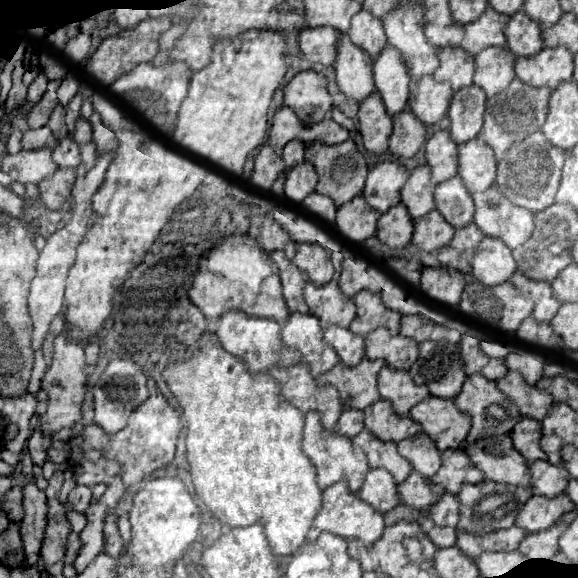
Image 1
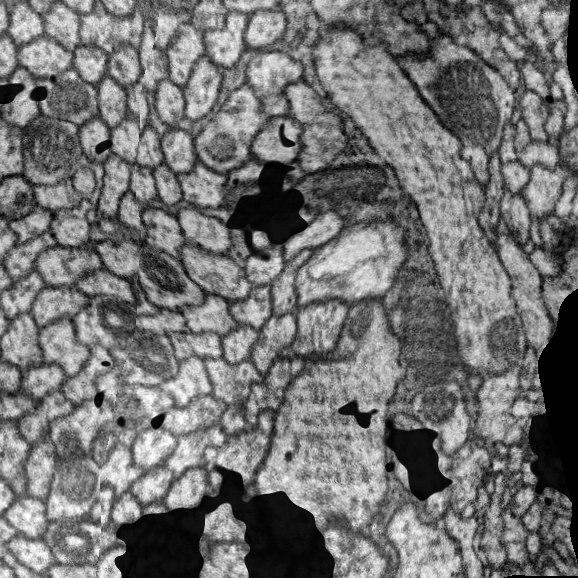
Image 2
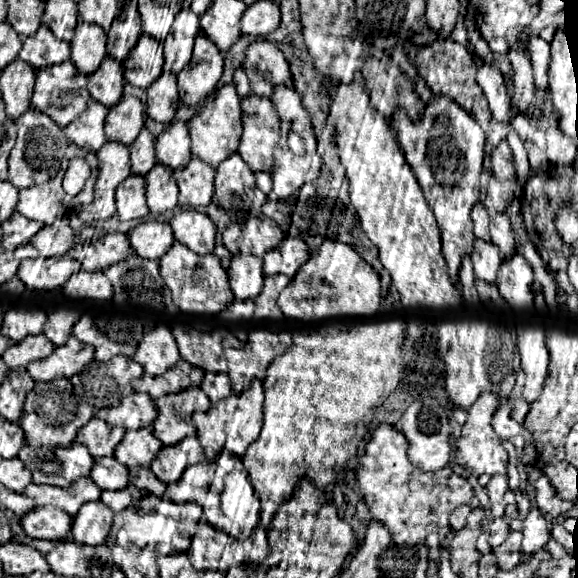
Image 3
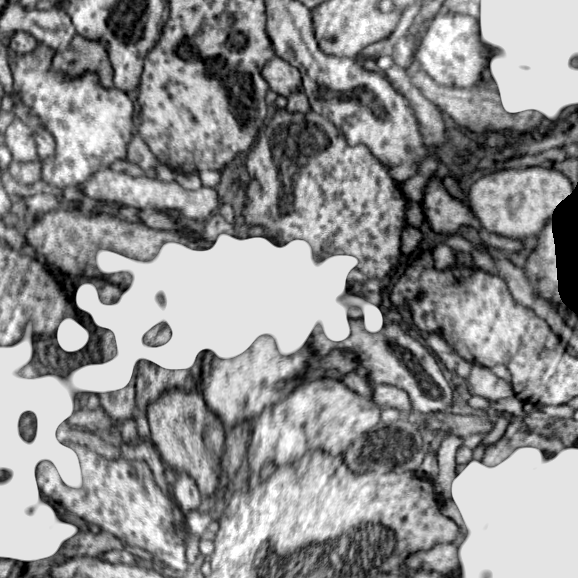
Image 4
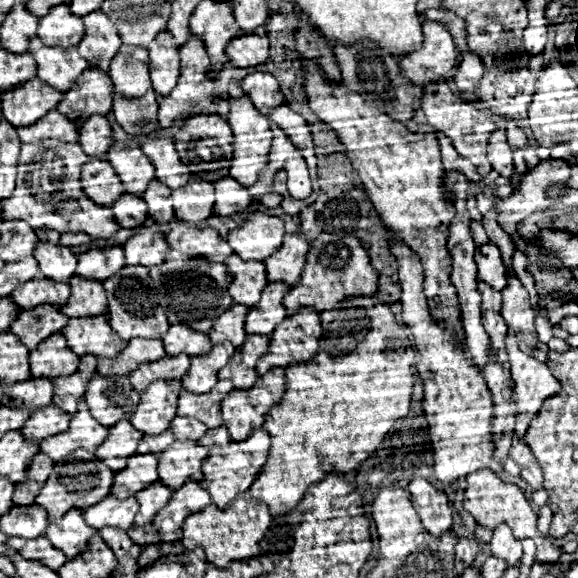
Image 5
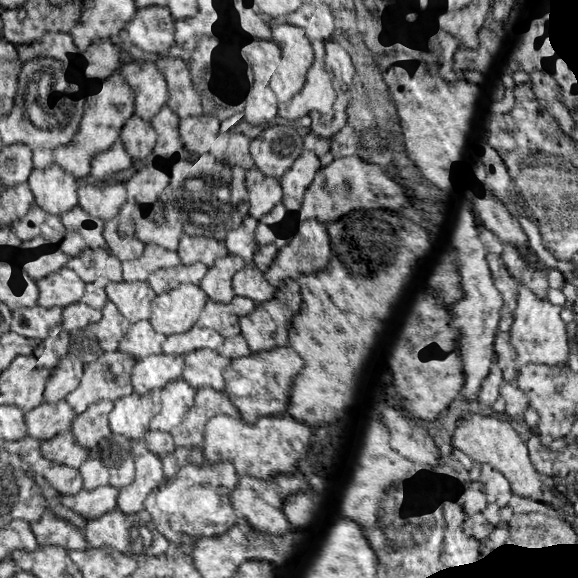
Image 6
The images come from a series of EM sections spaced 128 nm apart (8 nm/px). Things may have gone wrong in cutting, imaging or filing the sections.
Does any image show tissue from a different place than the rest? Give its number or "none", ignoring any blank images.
4

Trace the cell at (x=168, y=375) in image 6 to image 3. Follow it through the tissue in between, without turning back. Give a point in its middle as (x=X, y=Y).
(x=137, y=412)

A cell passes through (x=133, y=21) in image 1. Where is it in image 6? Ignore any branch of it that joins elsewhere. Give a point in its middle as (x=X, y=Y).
(x=466, y=24)

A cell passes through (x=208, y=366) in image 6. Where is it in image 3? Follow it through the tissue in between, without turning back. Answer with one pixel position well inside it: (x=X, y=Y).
(x=175, y=421)

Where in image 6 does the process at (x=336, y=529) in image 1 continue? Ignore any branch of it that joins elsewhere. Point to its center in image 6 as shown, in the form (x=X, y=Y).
(x=257, y=450)

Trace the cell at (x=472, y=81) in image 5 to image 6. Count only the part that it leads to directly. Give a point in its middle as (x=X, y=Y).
(x=502, y=4)

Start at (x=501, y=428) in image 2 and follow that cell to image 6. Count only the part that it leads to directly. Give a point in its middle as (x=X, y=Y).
(x=487, y=440)

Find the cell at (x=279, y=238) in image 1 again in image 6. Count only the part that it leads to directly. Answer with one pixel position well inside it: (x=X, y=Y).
(x=302, y=174)

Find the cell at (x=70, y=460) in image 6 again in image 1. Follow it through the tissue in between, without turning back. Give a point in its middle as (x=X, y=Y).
(x=537, y=514)

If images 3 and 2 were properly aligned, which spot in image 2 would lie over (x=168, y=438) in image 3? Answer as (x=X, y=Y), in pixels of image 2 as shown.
(x=182, y=462)

